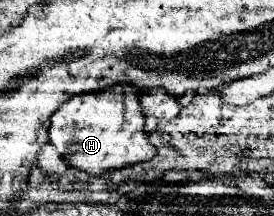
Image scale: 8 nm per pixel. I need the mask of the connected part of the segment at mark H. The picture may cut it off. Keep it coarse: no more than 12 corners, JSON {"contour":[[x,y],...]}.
{"contour":[[130,83],[72,95],[48,133],[90,175],[158,153]]}

